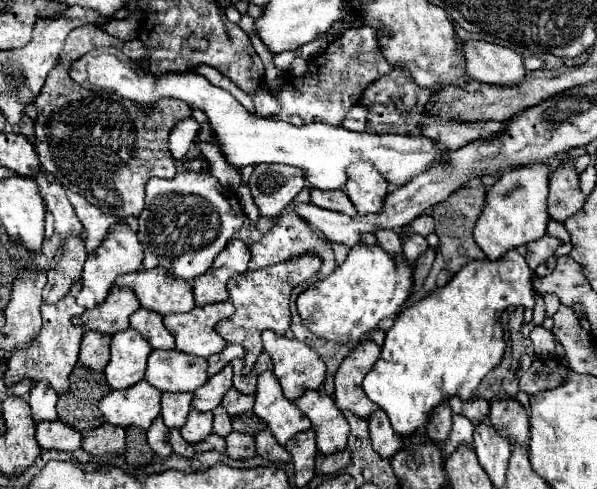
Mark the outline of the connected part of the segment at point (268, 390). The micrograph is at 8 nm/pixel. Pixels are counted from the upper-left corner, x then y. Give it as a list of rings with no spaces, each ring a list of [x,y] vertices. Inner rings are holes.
[[[273,372],[259,374],[255,414],[267,422],[279,444],[287,444],[291,436],[311,428],[311,420],[291,400],[285,398]]]

